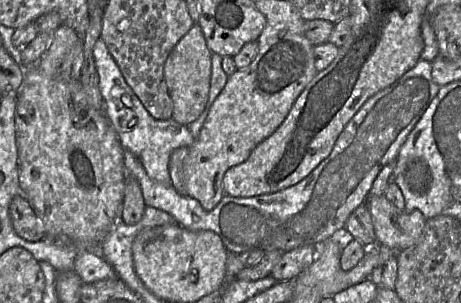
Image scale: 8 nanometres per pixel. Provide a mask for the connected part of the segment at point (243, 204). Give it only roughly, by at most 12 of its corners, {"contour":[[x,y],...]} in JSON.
{"contour":[[420,59],[299,183],[206,211],[124,151],[146,207],[228,253],[319,247],[365,204],[441,86]]}

